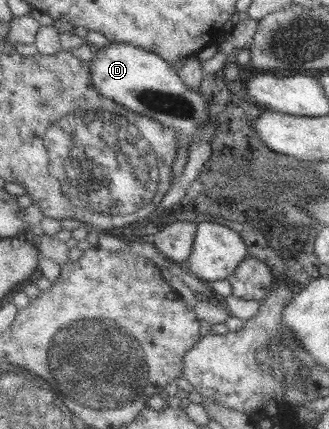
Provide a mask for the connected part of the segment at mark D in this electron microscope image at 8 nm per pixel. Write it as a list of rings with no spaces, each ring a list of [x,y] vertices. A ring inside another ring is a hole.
[[[110,42],[105,47],[95,48],[95,58],[89,62],[89,65],[91,65],[91,82],[95,90],[99,91],[101,95],[113,99],[116,103],[133,112],[147,115],[153,120],[159,120],[163,126],[179,132],[181,144],[179,151],[177,151],[177,158],[173,163],[173,178],[171,178],[171,184],[175,184],[175,179],[183,173],[187,164],[191,138],[199,132],[199,128],[203,128],[209,122],[209,108],[207,106],[209,106],[210,101],[201,96],[198,90],[187,87],[183,83],[183,79],[177,75],[177,69],[173,65],[164,61],[154,52],[149,52],[147,49],[139,48],[133,44]]]

